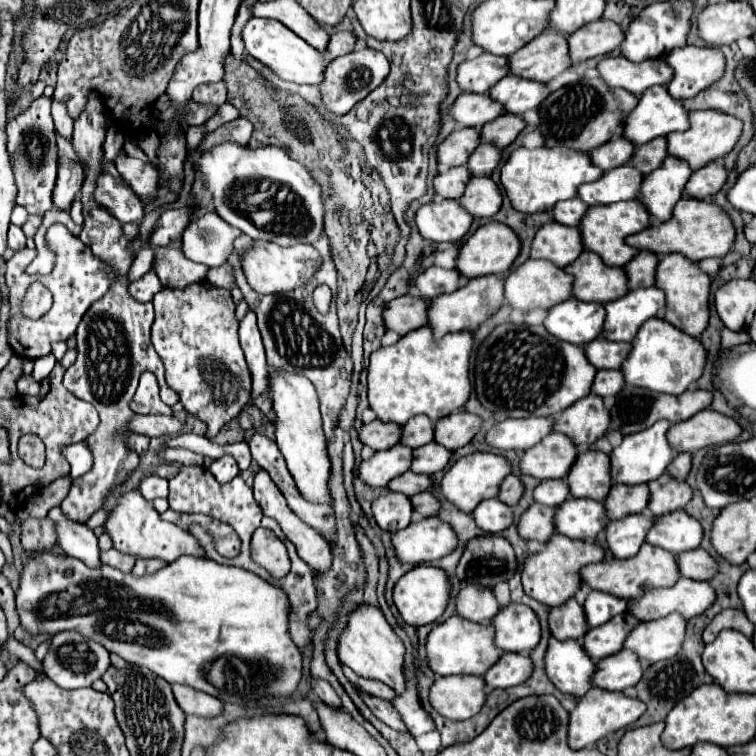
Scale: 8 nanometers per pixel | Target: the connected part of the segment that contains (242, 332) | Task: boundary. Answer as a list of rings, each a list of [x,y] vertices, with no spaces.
[[[247,312],[247,316],[239,324],[239,342],[253,378],[253,398],[269,394],[269,368],[265,362],[265,348],[253,312]]]

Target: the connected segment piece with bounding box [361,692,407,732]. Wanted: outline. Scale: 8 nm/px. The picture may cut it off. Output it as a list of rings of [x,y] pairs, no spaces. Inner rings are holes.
[[[361,692],[361,698],[365,700],[365,704],[369,706],[369,710],[373,710],[373,714],[385,722],[389,728],[397,730],[397,732],[407,732],[407,728],[403,726],[401,718],[399,718],[399,712],[387,702],[387,700],[381,700],[381,698],[375,698],[375,696],[369,696],[365,692]]]

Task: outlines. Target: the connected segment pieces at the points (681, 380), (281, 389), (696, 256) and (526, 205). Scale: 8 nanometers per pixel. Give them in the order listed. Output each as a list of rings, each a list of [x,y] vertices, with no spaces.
[[[651,318],[639,328],[633,340],[633,350],[623,362],[621,372],[625,374],[627,386],[641,386],[667,394],[683,394],[691,384],[701,378],[705,362],[707,350],[697,338],[683,334],[683,330],[671,326],[667,320]]]
[[[273,372],[271,374],[271,400],[275,408],[275,436],[281,454],[287,460],[287,468],[295,478],[295,484],[307,502],[331,504],[329,476],[331,462],[327,454],[327,440],[323,434],[323,422],[319,414],[319,398],[315,386],[303,376]]]
[[[681,198],[675,206],[675,214],[671,220],[661,222],[659,226],[649,226],[637,234],[627,238],[627,244],[637,250],[649,250],[655,254],[671,254],[679,252],[693,262],[711,258],[711,256],[725,256],[735,242],[735,226],[731,216],[713,202],[703,202],[697,198]]]
[[[517,148],[501,168],[501,184],[515,210],[535,214],[553,210],[553,206],[561,200],[575,198],[581,184],[595,182],[601,174],[603,170],[595,168],[589,154],[583,152],[563,148]]]

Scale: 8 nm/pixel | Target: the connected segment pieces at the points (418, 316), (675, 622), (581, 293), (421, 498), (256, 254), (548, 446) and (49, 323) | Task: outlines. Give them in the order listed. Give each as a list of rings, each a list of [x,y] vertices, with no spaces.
[[[399,296],[393,302],[389,302],[383,310],[383,320],[387,330],[393,330],[401,336],[405,336],[411,330],[417,330],[427,324],[427,302],[419,296]]]
[[[669,614],[661,620],[641,622],[625,640],[625,648],[633,650],[643,664],[655,664],[659,660],[673,658],[685,638],[687,620],[679,614]]]
[[[583,250],[583,254],[565,268],[575,276],[573,296],[583,302],[609,302],[627,294],[627,278],[623,278],[623,268],[605,266],[597,254]]]
[[[431,492],[415,494],[415,496],[411,498],[411,504],[413,504],[413,508],[415,508],[419,514],[423,514],[423,516],[435,516],[435,514],[439,514],[439,510],[441,510],[441,500],[439,500],[435,494],[431,494]]]
[[[257,240],[255,246],[241,258],[241,264],[243,264],[243,272],[247,276],[249,286],[257,294],[279,294],[279,292],[295,290],[295,288],[307,284],[309,278],[321,266],[321,254],[309,244],[297,244],[297,246],[281,248],[273,242]]]
[[[551,432],[537,446],[529,448],[521,458],[521,472],[539,480],[547,478],[563,478],[567,470],[571,470],[571,462],[575,462],[577,448],[575,444],[563,436]]]
[[[61,224],[51,226],[47,230],[47,244],[55,250],[55,256],[57,256],[57,264],[55,264],[53,272],[45,278],[39,278],[45,284],[45,288],[49,288],[53,294],[53,306],[51,306],[49,314],[39,320],[19,320],[19,286],[9,286],[9,290],[11,290],[11,318],[7,322],[9,344],[13,348],[13,352],[23,358],[47,356],[47,354],[51,354],[53,342],[67,340],[69,336],[73,336],[77,330],[77,324],[81,322],[87,308],[95,300],[99,300],[115,280],[113,268],[107,266],[105,262],[99,262],[99,258],[95,258],[91,254],[89,246],[85,246],[77,236],[71,236],[65,230],[65,226],[61,226]]]

